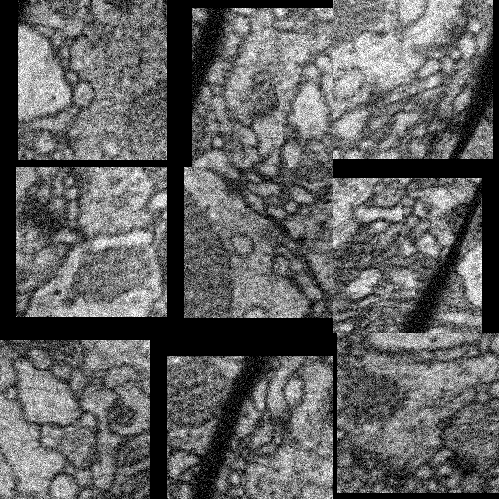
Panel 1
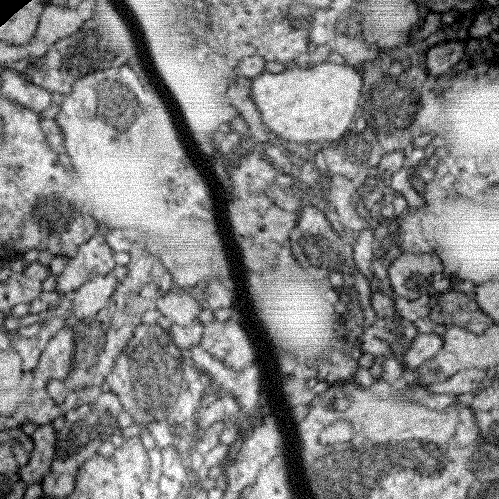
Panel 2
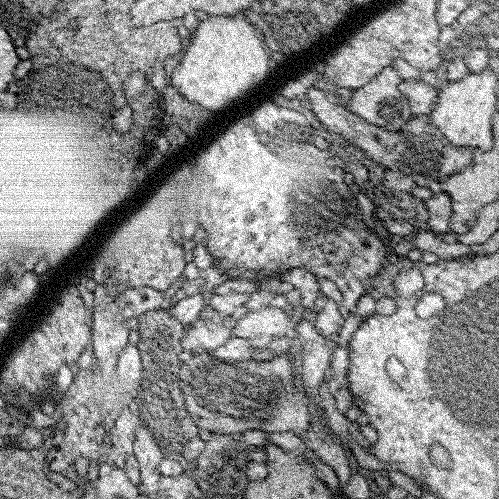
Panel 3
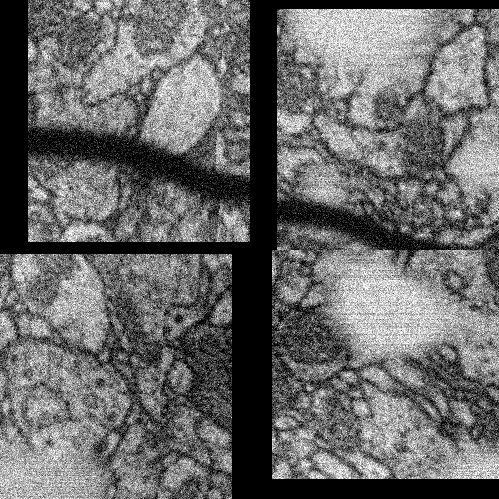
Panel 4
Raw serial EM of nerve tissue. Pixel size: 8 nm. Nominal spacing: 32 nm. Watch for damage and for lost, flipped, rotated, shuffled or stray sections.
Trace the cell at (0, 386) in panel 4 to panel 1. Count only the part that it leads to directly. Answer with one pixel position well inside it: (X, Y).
(498, 390)

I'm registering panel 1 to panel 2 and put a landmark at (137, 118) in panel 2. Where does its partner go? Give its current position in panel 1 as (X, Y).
(79, 268)

